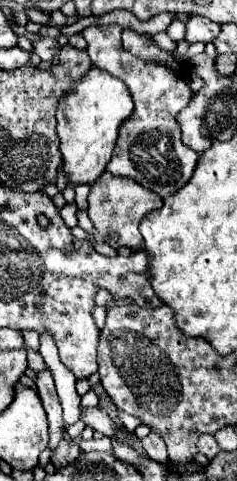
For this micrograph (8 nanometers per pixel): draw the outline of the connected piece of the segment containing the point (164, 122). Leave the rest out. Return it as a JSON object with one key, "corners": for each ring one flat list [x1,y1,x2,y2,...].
{"corners":[[88,27,82,31,88,41,88,55,92,65,122,79,134,101,134,111,120,125,120,135,108,163,112,175,128,177,142,187,158,193,162,199,180,191,194,173,198,153,182,143,182,131,176,121,180,109,184,109,192,99,192,89,188,85,188,73,184,69,170,69,164,63,144,61,120,45,120,27]]}

